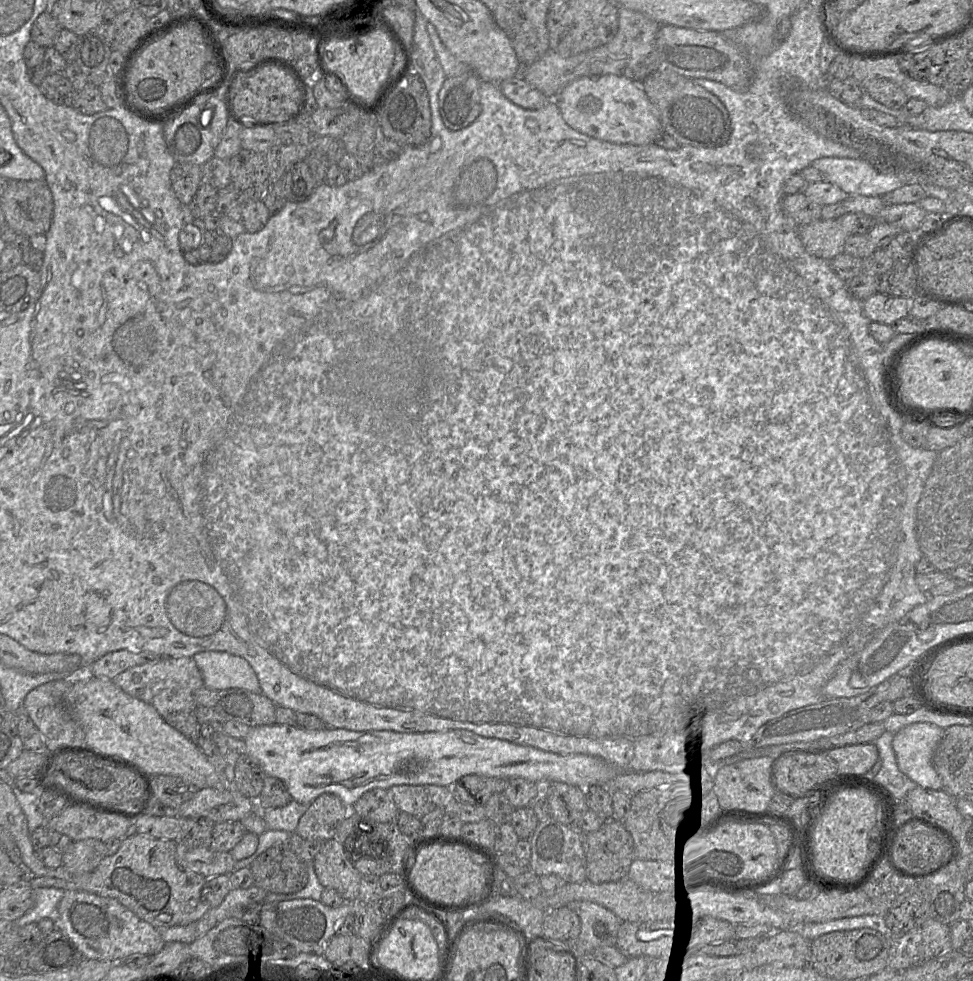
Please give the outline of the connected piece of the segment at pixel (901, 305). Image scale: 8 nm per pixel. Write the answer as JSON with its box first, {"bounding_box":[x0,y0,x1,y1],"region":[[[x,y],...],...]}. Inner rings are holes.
{"bounding_box":[863,292,912,325],"region":[[[877,292],[863,301],[863,310],[871,322],[895,325],[911,314],[912,300]]]}

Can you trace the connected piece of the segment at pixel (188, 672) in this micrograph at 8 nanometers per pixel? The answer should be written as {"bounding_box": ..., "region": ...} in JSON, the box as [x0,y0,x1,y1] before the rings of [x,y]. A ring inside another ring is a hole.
{"bounding_box":[112,657,203,717],"region":[[[192,657],[161,658],[133,666],[112,681],[125,693],[153,706],[164,717],[172,713],[194,713],[194,694],[203,687],[203,678]]]}

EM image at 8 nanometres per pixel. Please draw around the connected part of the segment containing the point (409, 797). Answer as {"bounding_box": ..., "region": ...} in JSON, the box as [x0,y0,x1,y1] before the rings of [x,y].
{"bounding_box":[388,785,433,818],"region":[[[395,785],[388,791],[400,813],[420,818],[433,808],[424,786]]]}

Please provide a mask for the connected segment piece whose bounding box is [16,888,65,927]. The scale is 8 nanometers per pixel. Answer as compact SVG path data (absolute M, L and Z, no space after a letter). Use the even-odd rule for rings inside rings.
M36 888L34 889L34 906L16 923L18 927L24 927L30 923L38 923L44 918L58 922L58 904L65 894L61 888Z

